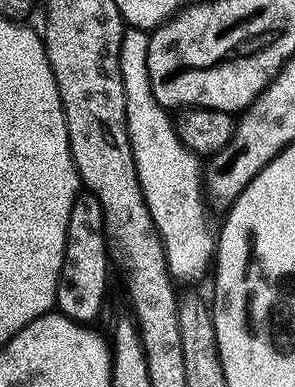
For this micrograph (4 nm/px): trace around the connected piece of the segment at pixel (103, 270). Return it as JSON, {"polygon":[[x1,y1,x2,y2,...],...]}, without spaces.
{"polygon":[[87,191,81,192,74,199,66,230,65,259,62,262,55,299,55,306,61,314,79,323,95,322,106,291,108,277,106,251,108,252,108,241,105,237,102,206,93,194]]}

